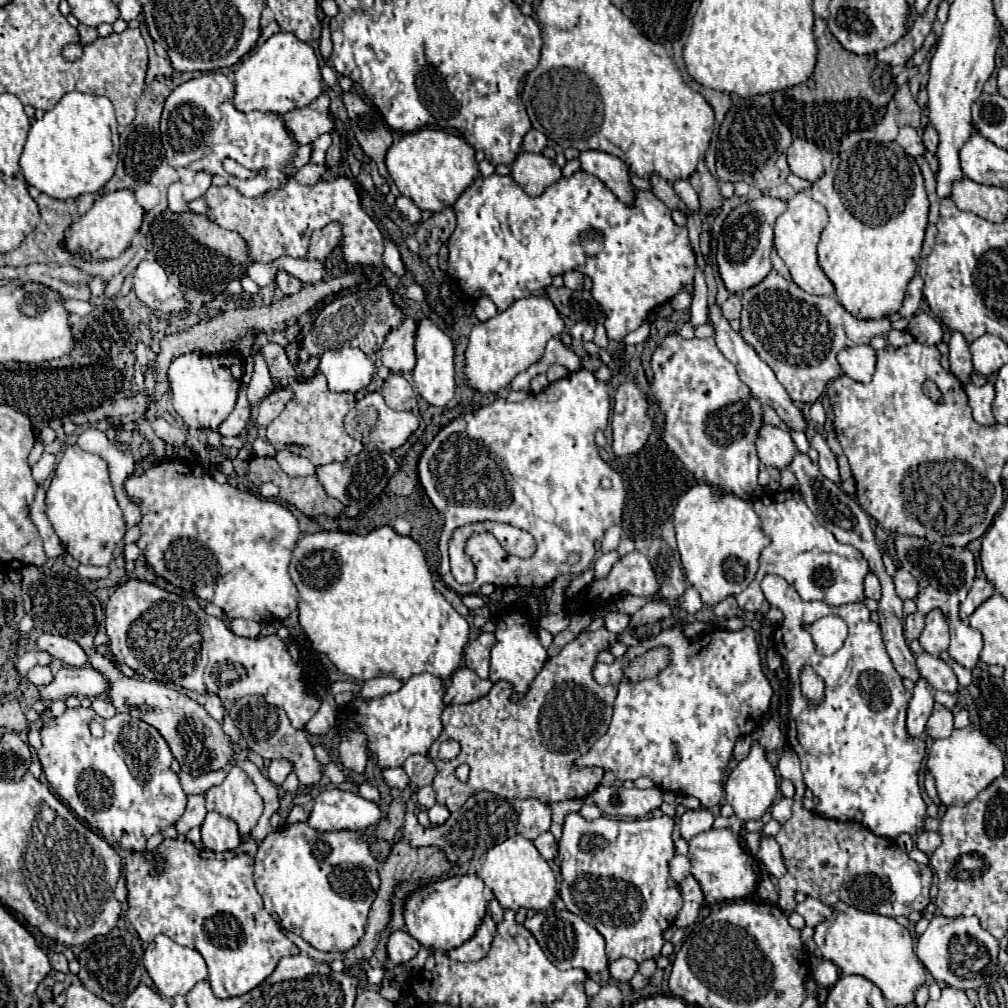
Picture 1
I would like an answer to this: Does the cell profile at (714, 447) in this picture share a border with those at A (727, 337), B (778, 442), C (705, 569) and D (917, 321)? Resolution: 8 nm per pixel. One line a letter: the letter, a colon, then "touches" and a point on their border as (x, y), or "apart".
A: touches (736, 370)
B: touches (755, 446)
C: touches (724, 491)
D: apart

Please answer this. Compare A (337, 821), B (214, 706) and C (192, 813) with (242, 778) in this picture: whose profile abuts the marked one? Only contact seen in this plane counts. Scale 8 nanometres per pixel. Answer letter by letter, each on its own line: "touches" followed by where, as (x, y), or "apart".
A: apart
B: apart
C: touches (205, 803)

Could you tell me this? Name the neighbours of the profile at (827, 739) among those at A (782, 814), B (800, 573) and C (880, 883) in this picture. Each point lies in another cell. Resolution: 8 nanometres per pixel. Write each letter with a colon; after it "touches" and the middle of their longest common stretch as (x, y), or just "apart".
A: apart
B: touches (799, 594)
C: touches (799, 762)

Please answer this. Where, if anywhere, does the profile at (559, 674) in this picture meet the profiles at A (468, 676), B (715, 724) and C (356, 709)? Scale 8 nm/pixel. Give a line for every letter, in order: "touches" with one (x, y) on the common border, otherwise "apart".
A: touches (473, 700)
B: touches (608, 725)
C: touches (442, 729)

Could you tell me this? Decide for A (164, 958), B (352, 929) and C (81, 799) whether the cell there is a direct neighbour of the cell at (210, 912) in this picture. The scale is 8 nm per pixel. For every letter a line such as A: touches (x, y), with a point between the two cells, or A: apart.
A: touches (184, 946)
B: touches (261, 896)
C: touches (142, 857)

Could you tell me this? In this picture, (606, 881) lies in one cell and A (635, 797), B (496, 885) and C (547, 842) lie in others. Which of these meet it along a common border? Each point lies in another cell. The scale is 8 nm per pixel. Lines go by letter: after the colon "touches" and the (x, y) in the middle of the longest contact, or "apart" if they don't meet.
A: touches (623, 818)
B: touches (558, 883)
C: touches (556, 851)

